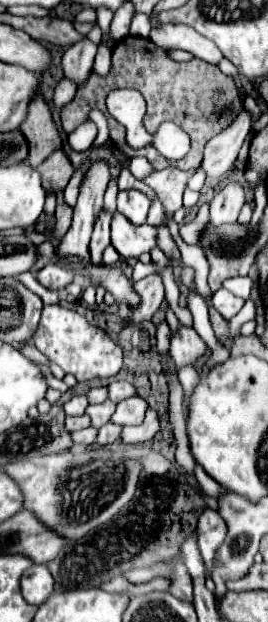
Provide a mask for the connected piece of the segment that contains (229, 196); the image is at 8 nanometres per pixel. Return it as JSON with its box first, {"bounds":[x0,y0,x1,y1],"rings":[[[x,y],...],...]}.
{"bounds":[211,181,245,225],"rings":[[[235,181],[227,183],[211,201],[211,223],[213,225],[235,223],[243,205],[245,205],[243,185]]]}

